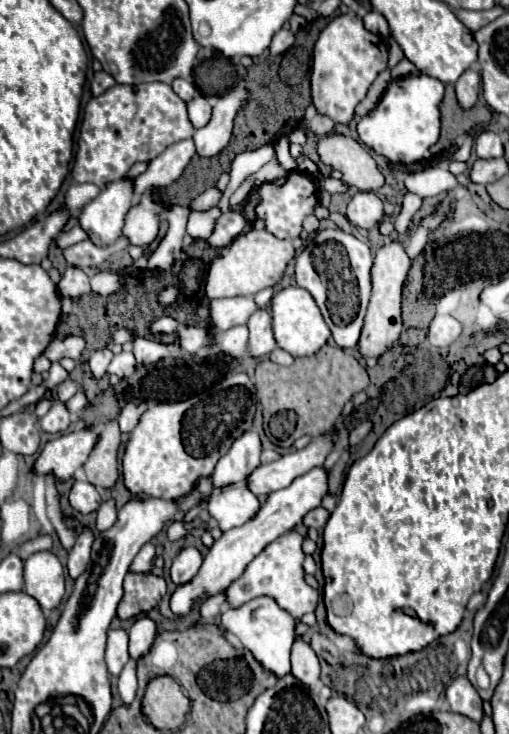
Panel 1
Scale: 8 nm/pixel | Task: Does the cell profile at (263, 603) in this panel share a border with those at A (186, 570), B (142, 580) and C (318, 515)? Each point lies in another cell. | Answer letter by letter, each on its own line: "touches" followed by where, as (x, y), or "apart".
A: apart
B: apart
C: apart

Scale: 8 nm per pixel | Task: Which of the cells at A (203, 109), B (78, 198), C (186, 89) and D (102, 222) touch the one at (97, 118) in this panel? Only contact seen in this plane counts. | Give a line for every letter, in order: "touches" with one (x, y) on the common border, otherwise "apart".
A: touches (189, 116)
B: touches (87, 182)
C: touches (177, 94)
D: touches (112, 181)

